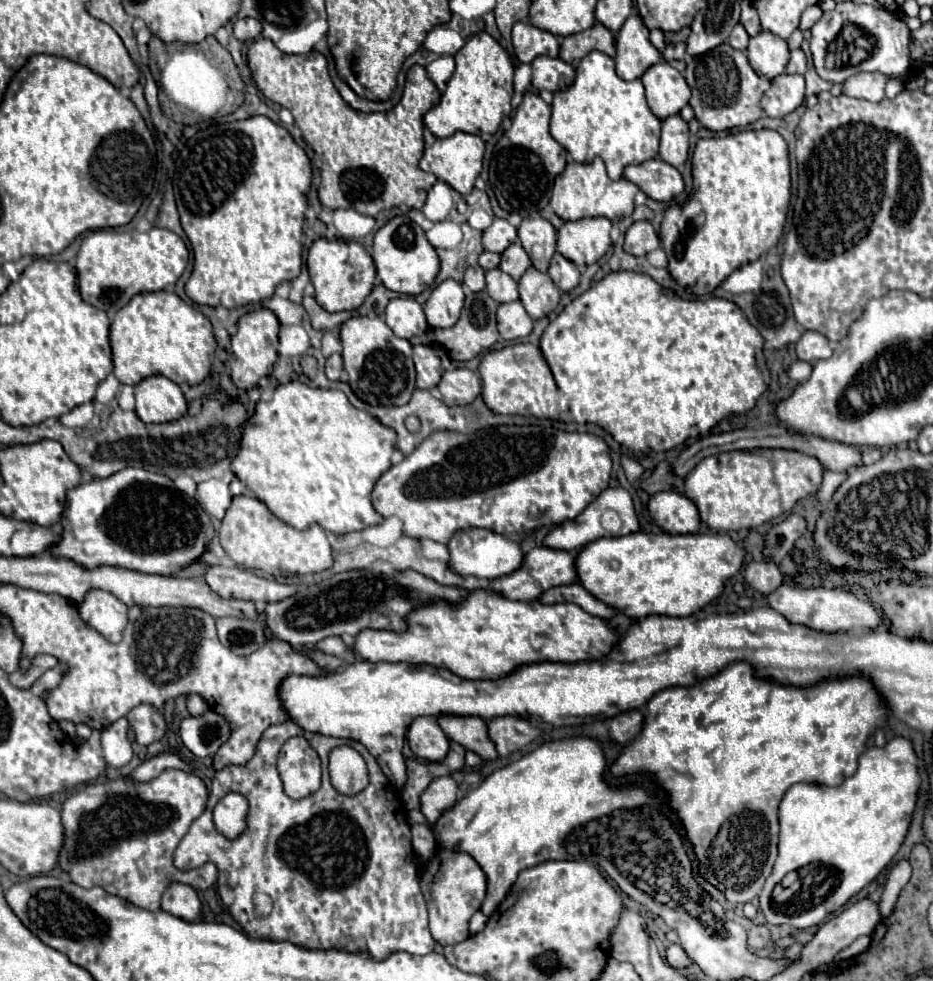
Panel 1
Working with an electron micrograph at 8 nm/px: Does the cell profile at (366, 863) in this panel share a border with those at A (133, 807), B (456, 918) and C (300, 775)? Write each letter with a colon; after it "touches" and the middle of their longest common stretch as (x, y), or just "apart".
A: touches (184, 837)
B: touches (426, 908)
C: touches (280, 777)

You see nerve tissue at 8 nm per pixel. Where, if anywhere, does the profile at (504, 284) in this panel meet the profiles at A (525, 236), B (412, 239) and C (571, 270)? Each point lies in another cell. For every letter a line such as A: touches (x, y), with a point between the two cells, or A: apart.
A: apart
B: apart
C: apart

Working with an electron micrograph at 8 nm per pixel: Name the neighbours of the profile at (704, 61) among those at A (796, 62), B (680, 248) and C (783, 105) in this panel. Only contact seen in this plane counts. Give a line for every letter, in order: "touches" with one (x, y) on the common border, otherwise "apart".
A: apart
B: touches (736, 129)
C: touches (759, 102)

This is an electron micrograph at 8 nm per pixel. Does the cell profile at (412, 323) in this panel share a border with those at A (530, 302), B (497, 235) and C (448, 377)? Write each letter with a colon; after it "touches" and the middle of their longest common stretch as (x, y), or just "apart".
A: apart
B: apart
C: apart

